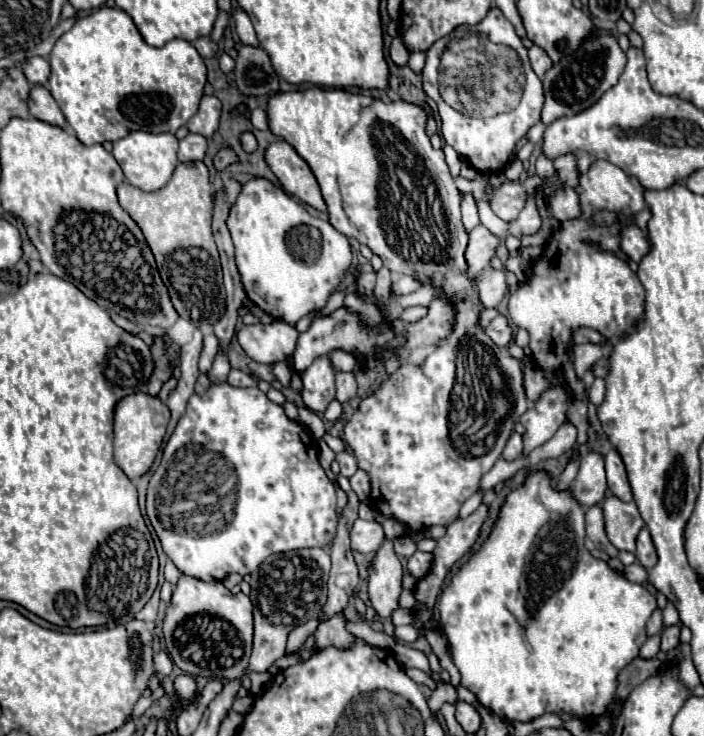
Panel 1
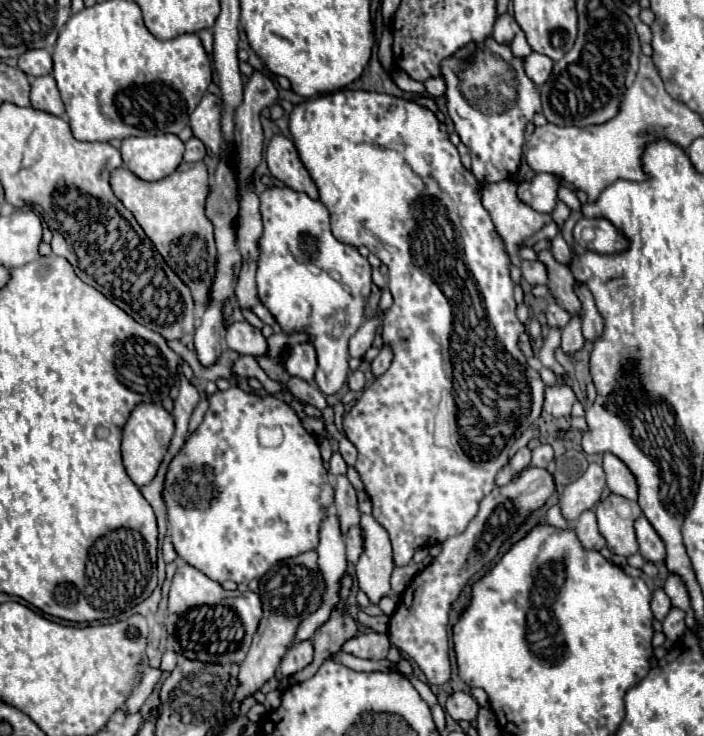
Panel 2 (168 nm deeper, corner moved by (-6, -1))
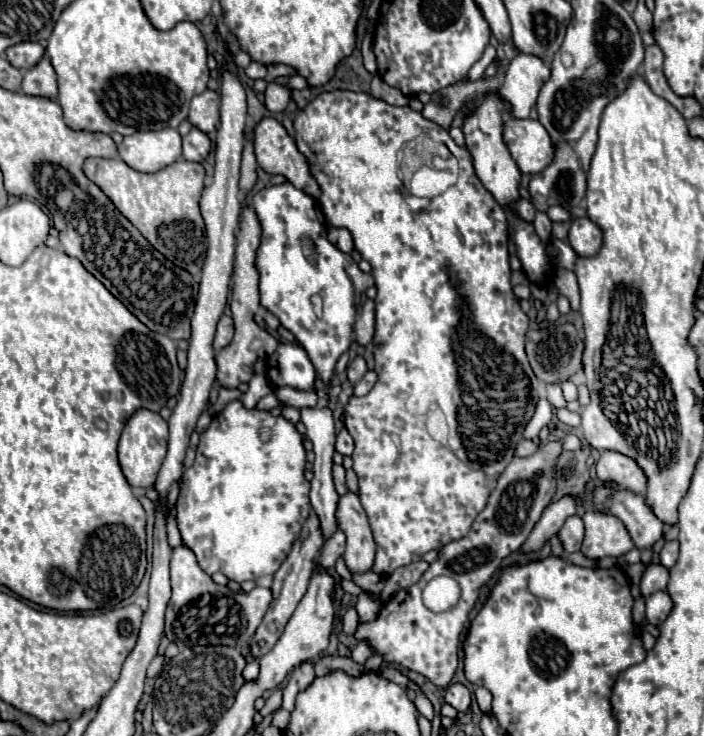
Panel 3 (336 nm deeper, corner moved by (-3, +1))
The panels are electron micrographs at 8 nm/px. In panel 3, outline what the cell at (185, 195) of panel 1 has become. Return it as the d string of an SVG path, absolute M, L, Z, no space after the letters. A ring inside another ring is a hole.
M90 158L84 164L84 172L104 190L114 206L160 254L164 254L176 266L188 270L192 276L202 272L206 260L206 234L198 208L198 200L204 188L204 168L200 162L176 160L156 174L142 174L132 170L120 158ZM160 236L164 236L164 240Z

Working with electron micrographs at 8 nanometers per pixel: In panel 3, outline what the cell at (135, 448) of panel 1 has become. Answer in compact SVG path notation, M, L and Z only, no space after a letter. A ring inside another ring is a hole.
M140 408L128 418L118 444L118 460L130 486L140 486L140 488L154 486L158 470L166 456L166 440L168 440L168 424L158 412Z

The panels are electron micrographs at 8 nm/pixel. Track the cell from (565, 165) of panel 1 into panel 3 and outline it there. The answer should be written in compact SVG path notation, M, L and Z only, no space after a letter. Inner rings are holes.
M576 218L570 224L568 242L578 256L596 256L602 246L602 230L590 218Z

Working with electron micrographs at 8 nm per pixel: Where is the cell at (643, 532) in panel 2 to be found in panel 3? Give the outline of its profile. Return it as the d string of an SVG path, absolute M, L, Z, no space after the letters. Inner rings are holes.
M600 486L594 490L594 502L598 510L604 510L604 500L610 494L612 504L608 508L608 514L614 514L624 522L638 550L652 548L652 544L662 538L664 524L650 512L644 498L626 490L610 490L608 486Z

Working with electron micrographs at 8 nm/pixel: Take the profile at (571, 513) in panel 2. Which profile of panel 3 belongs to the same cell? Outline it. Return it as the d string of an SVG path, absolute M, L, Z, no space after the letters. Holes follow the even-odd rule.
M566 494L558 500L554 500L542 514L542 518L538 520L538 524L534 526L532 534L528 536L528 540L522 544L522 550L538 550L552 534L556 534L564 520L568 516L576 514L576 498L572 494Z

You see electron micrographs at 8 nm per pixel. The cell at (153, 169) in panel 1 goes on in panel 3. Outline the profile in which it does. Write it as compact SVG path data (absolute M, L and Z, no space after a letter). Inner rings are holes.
M174 128L136 132L122 140L118 156L138 172L158 172L182 156L182 138Z

